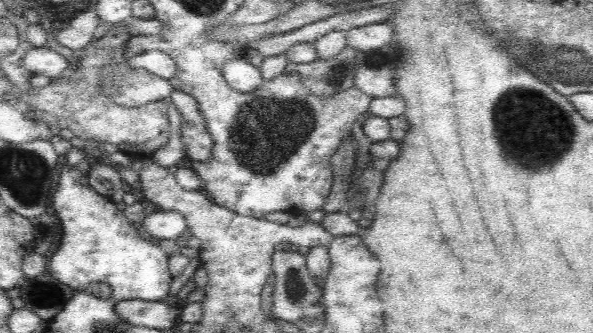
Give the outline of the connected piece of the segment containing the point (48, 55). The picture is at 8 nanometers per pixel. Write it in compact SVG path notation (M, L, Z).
M44 47L36 48L23 59L25 69L33 75L43 74L50 78L62 76L65 68L71 68L73 62L64 55Z

